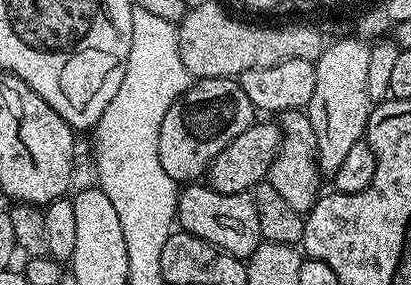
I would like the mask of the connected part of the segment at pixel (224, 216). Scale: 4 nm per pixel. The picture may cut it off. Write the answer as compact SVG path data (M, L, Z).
M189 183L180 190L176 224L184 232L242 259L250 257L262 243L259 211L255 211L252 196L244 193L223 195L219 191L210 189L205 183Z

